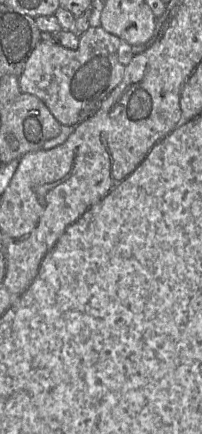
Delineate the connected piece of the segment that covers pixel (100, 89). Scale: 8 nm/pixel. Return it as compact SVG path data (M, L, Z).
M101 26L90 27L81 35L76 50L41 41L19 77L20 89L41 99L61 125L76 126L119 85L133 56L130 44Z

